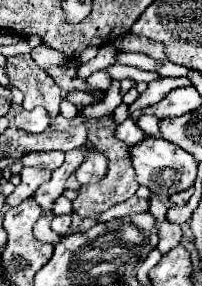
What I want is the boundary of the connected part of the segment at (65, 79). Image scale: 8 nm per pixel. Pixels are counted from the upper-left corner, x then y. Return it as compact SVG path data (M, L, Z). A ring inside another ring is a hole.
M37 46L31 50L31 58L35 60L35 64L45 70L57 84L61 90L69 92L73 88L79 88L79 90L91 90L91 86L85 82L85 80L79 80L75 76L75 70L77 70L77 58L67 58L63 56L59 50L53 50L49 46Z

